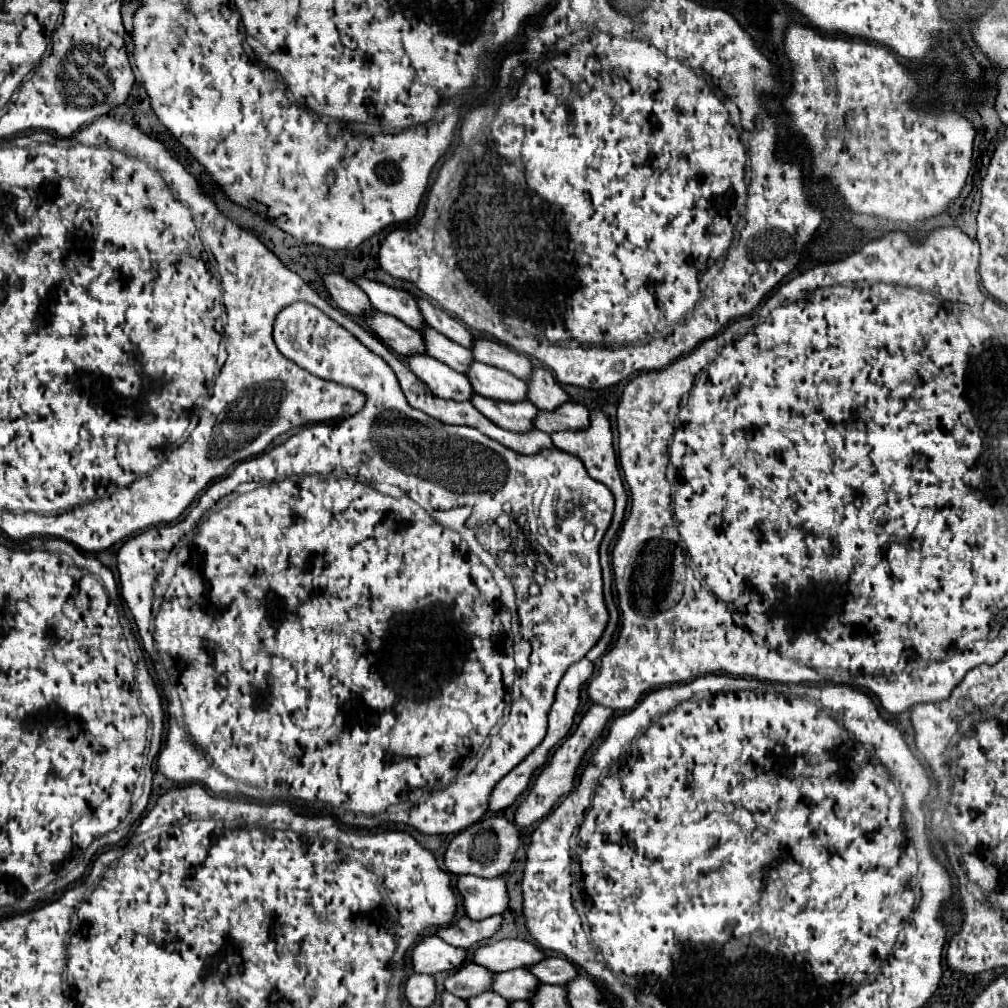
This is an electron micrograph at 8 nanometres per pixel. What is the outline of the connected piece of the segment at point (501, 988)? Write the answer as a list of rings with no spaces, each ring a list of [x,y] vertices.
[[[525,968],[493,974],[493,992],[503,996],[505,1000],[529,1000],[537,986],[537,978]]]

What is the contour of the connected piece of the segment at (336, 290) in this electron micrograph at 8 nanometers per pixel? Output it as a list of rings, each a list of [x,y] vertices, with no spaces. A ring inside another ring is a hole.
[[[325,274],[323,282],[325,282],[325,288],[327,288],[329,296],[333,298],[333,302],[337,304],[339,310],[343,310],[347,314],[363,316],[363,312],[367,312],[371,308],[365,292],[357,284],[349,282],[345,276]]]

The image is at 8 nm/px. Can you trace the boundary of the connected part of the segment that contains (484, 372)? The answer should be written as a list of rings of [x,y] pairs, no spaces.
[[[473,362],[465,376],[469,378],[471,388],[485,398],[505,402],[519,402],[527,398],[527,384],[505,370]]]

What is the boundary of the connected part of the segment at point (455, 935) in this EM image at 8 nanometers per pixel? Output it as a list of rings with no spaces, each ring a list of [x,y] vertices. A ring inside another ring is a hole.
[[[463,916],[461,920],[451,922],[445,928],[437,928],[435,934],[441,940],[445,940],[447,944],[467,950],[467,948],[491,938],[499,930],[499,924],[501,924],[501,916],[491,916],[481,922],[473,922],[467,916]]]

